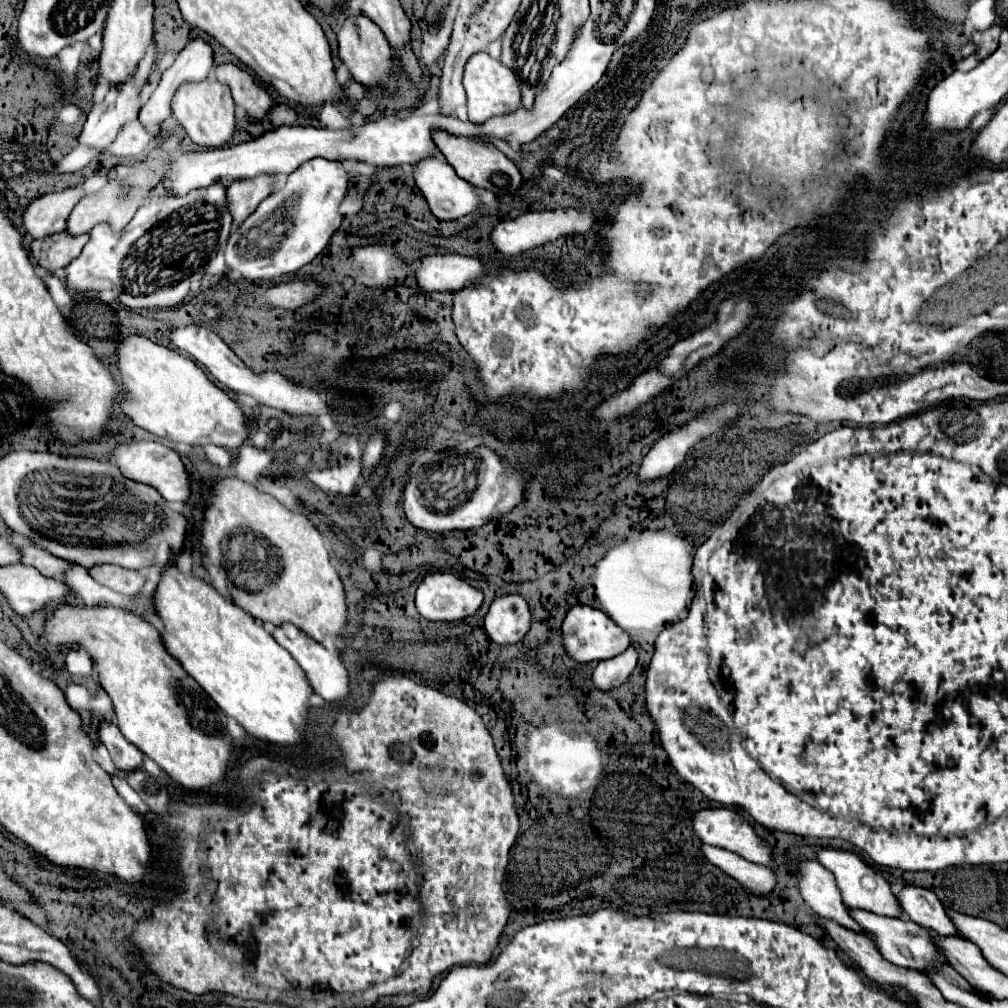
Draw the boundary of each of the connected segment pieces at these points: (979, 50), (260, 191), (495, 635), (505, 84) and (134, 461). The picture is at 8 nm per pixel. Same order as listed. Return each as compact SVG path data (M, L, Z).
M992 25L986 31L978 31L972 35L972 41L976 45L976 59L982 61L988 55L992 55L992 51L998 47L998 37L1000 37L1000 25Z
M258 175L258 179L250 179L246 183L232 183L226 189L226 209L232 215L234 223L242 223L250 217L256 207L272 193L274 177Z
M504 595L494 599L484 617L488 637L498 645L510 645L524 639L530 629L530 607L520 595Z
M478 53L470 57L464 71L464 89L468 95L468 119L472 123L484 123L496 115L508 115L522 107L520 83L512 69L502 65L498 59L492 59L488 53Z
M128 441L128 443L120 443L112 451L112 455L108 457L108 461L114 463L114 465L118 465L120 471L126 477L156 487L166 501L182 501L184 503L184 501L190 499L192 487L190 487L188 471L184 467L180 455L174 449L170 449L168 445L154 443L154 441Z

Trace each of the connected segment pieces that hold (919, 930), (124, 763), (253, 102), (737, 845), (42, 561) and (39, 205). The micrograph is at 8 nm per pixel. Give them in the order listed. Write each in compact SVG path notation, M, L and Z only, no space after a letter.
M848 909L850 917L866 931L866 935L870 939L874 939L876 949L880 951L880 955L884 959L888 959L894 965L900 967L908 967L908 969L920 969L924 971L926 967L932 967L936 963L944 963L946 959L942 959L942 955L938 955L934 943L932 943L932 935L928 929L916 925L910 919L902 919L902 917L882 917L882 915L874 915L870 911L862 911L862 909Z
M102 723L102 727L98 729L98 735L100 735L100 741L106 745L106 749L110 751L114 765L120 771L130 773L130 771L142 769L142 765L144 765L142 751L136 749L132 743L128 743L116 725Z
M224 63L216 67L216 77L220 83L230 87L234 103L242 107L248 113L248 117L262 119L270 111L272 99L266 87L256 83L256 79L250 73L242 71L232 63Z
M700 809L698 813L694 813L692 817L692 829L694 829L694 835L706 843L706 845L714 845L714 847L722 847L726 851L732 851L752 863L758 863L758 865L766 865L766 867L772 867L772 851L770 847L754 833L752 825L746 821L744 815L732 811L732 809Z
M36 545L22 547L22 563L32 565L40 573L44 573L46 577L56 577L56 579L62 579L68 573L68 569L74 567L74 563L64 561L64 559L52 555L50 551L36 547Z
M84 187L64 189L60 193L48 193L34 199L22 213L22 225L32 239L42 239L64 231L66 219L74 205L86 195Z

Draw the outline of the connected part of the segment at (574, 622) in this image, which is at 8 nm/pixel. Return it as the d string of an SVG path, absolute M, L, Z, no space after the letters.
M574 605L564 623L562 623L562 637L564 637L564 649L570 659L576 663L590 663L590 661L602 661L616 657L624 653L630 647L630 637L624 633L618 625L612 623L610 617L606 617L600 609L586 607L586 605Z

